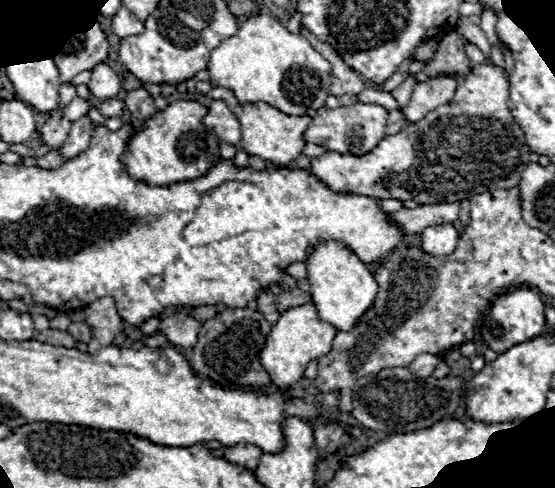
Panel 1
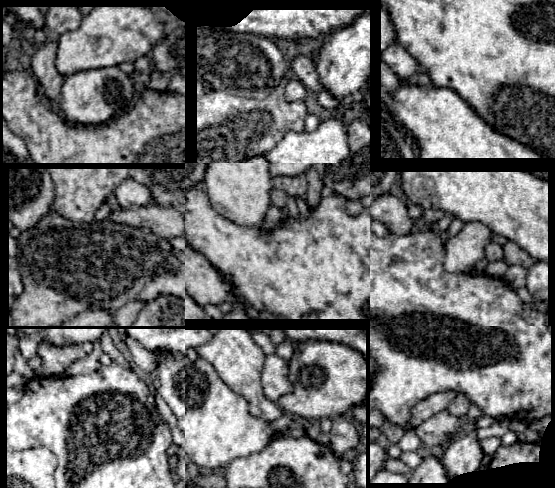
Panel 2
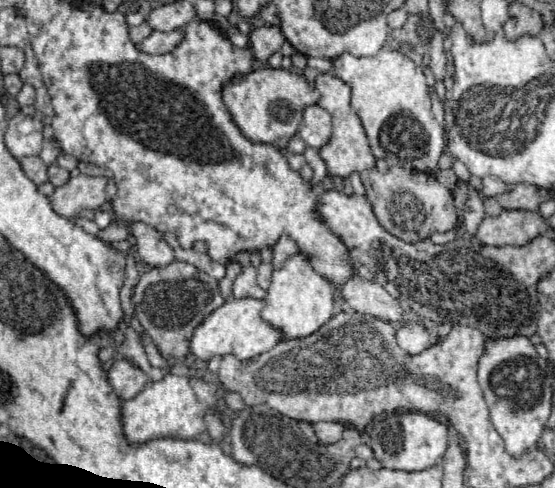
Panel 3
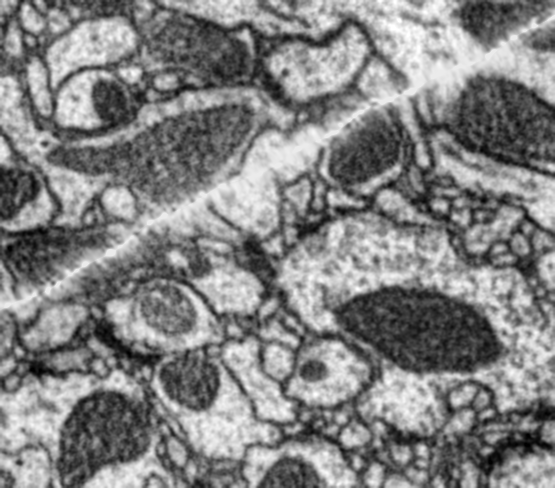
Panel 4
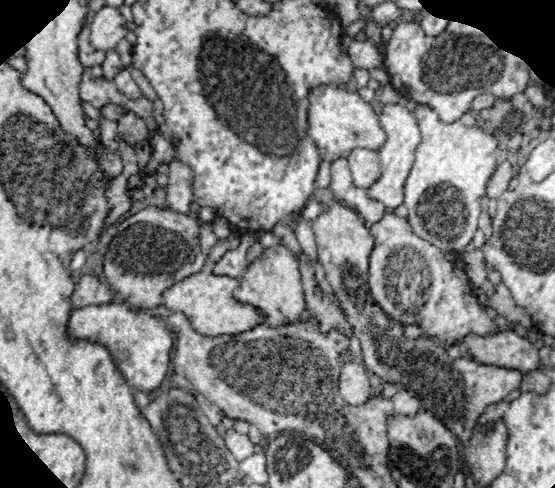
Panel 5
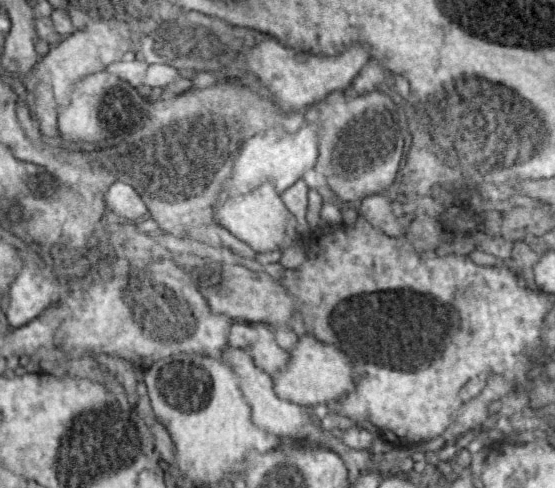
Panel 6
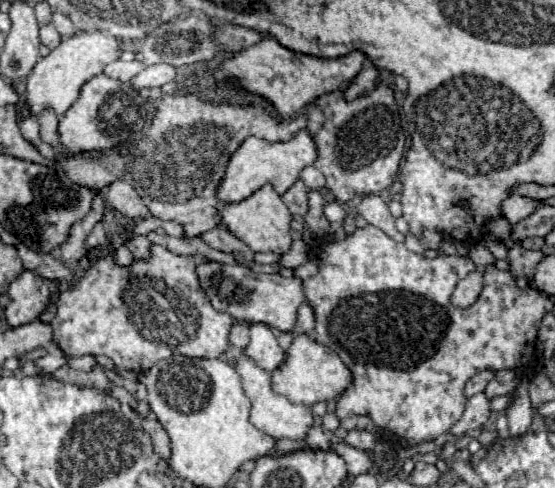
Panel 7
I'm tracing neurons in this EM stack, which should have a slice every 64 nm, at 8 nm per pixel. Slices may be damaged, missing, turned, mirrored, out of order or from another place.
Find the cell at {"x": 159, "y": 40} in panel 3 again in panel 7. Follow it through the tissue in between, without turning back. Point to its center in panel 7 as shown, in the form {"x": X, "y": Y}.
{"x": 477, "y": 385}

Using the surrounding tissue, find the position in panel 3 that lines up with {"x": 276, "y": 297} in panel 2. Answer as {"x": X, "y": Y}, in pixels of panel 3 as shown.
{"x": 296, "y": 187}

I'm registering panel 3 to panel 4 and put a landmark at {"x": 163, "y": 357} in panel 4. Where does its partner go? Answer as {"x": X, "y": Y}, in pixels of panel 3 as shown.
{"x": 424, "y": 168}

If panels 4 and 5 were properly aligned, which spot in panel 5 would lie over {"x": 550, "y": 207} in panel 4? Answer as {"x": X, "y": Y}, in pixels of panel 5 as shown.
{"x": 65, "y": 76}

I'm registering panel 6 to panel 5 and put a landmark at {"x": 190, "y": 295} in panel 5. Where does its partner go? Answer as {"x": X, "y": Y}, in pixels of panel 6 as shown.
{"x": 302, "y": 146}

